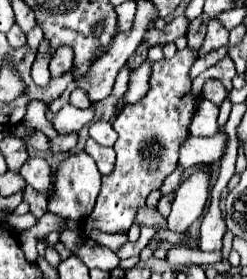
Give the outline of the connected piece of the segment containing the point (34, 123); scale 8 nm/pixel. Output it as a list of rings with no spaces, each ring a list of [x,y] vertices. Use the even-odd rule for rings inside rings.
[[[32,99],[26,107],[26,115],[22,119],[24,125],[28,127],[34,127],[38,131],[42,131],[48,137],[57,137],[58,133],[52,126],[52,123],[46,119],[46,111],[48,111],[48,105],[44,101],[38,101],[38,99]]]

